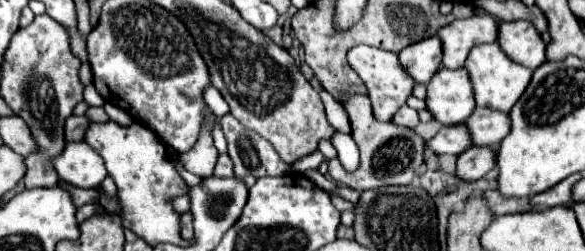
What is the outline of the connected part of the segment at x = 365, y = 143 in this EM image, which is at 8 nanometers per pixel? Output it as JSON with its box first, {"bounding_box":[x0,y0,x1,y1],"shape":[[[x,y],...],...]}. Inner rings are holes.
{"bounding_box":[329,96,425,192],"shape":[[[347,96],[343,102],[353,128],[353,140],[357,142],[361,150],[361,162],[355,172],[347,172],[337,158],[329,160],[329,176],[335,182],[341,182],[357,192],[369,190],[369,188],[381,188],[391,184],[411,184],[415,180],[417,168],[423,164],[423,152],[425,152],[425,140],[415,134],[415,130],[397,126],[393,122],[381,122],[373,116],[373,108],[367,96]]]}

